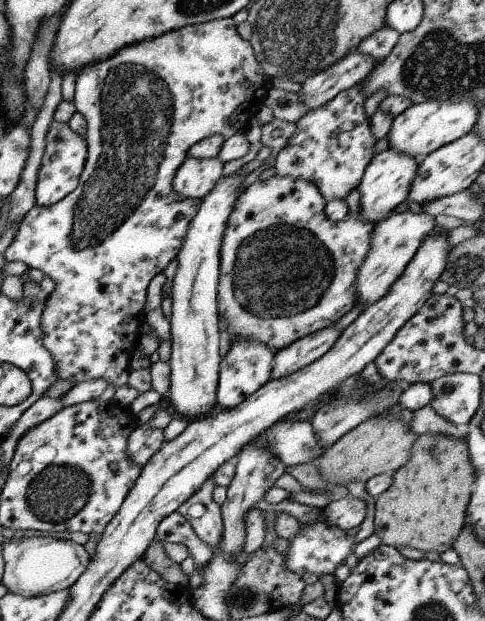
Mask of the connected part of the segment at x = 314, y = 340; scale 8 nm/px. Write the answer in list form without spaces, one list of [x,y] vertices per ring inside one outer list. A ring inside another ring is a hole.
[[[329,326],[283,347],[274,354],[269,381],[293,375],[296,371],[309,367],[335,345],[335,341],[339,339],[341,333],[342,331],[339,331],[337,327]]]

